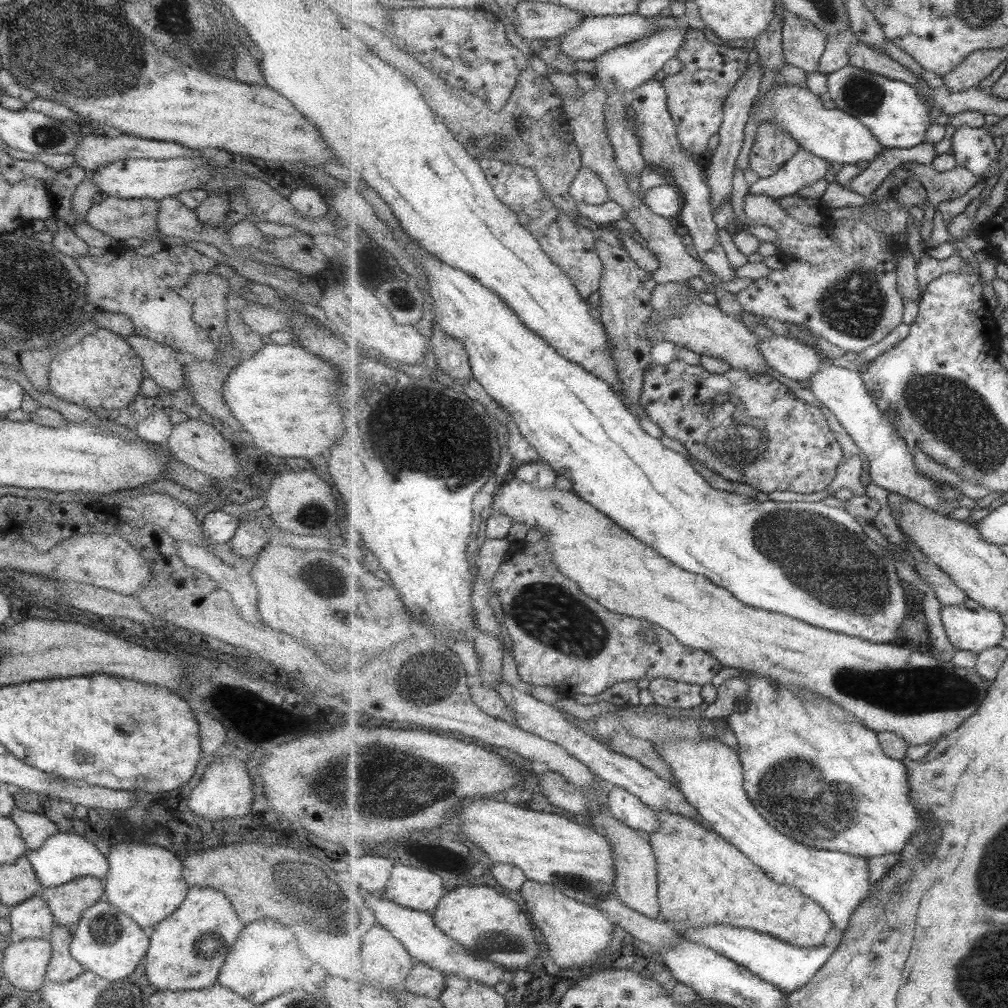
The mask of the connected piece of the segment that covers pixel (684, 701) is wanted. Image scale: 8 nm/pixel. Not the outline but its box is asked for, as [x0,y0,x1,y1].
[649,678,705,709]

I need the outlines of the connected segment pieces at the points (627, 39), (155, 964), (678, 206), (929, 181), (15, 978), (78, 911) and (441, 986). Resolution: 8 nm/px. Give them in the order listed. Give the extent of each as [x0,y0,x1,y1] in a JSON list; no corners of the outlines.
[[560,12,663,62],[146,888,240,991],[645,183,686,218],[894,163,981,207],[3,939,52,992],[40,876,103,929],[405,962,449,1000]]

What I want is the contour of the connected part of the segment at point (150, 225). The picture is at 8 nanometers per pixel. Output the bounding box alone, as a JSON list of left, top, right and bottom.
[84,196,159,241]

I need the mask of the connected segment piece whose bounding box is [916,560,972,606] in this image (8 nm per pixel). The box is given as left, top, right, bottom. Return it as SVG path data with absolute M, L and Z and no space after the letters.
M929 560L928 563L917 562L916 565L919 576L934 588L942 606L964 604L972 599L939 564Z

